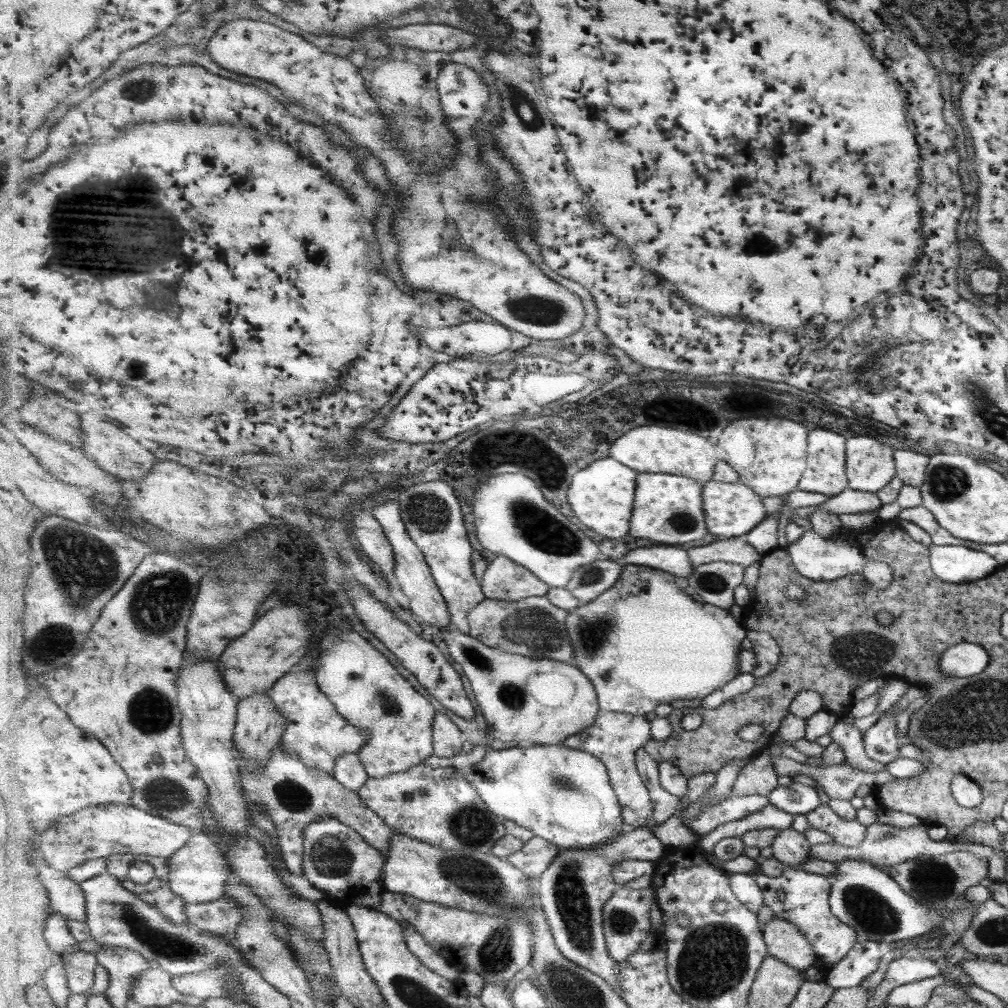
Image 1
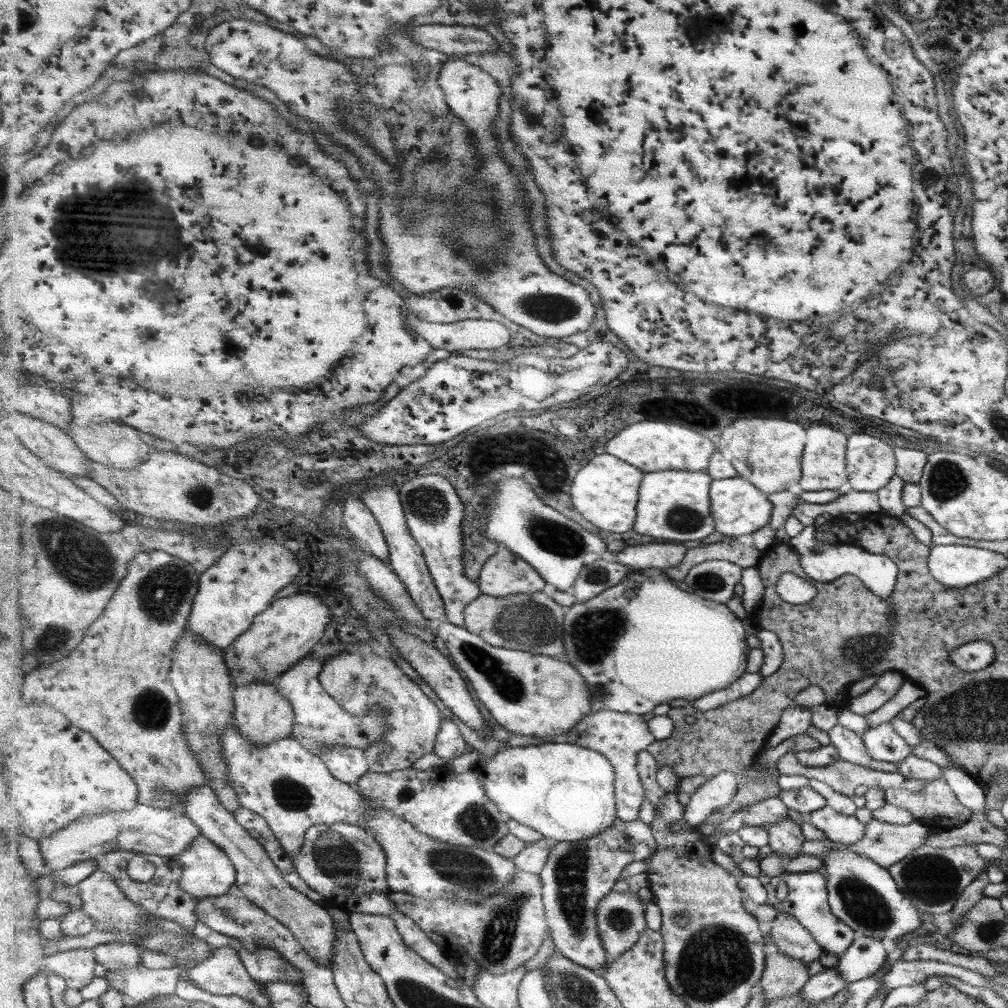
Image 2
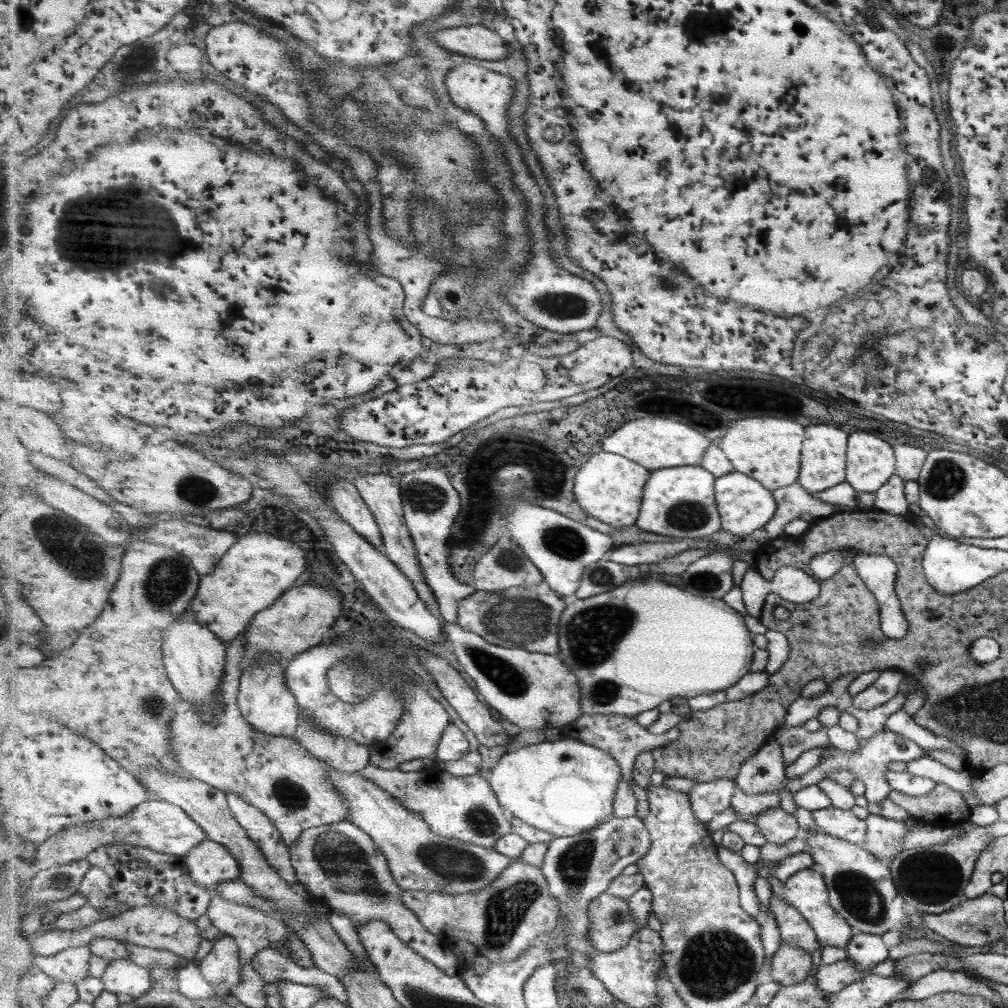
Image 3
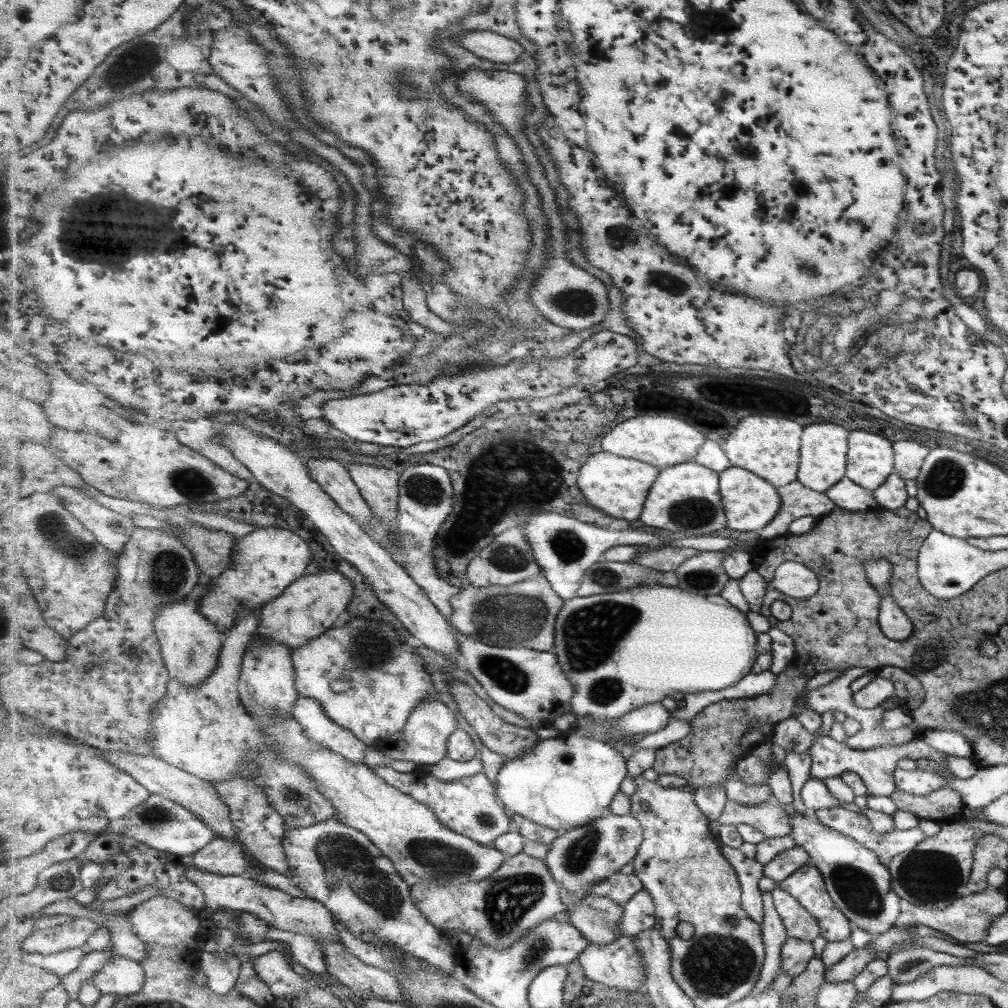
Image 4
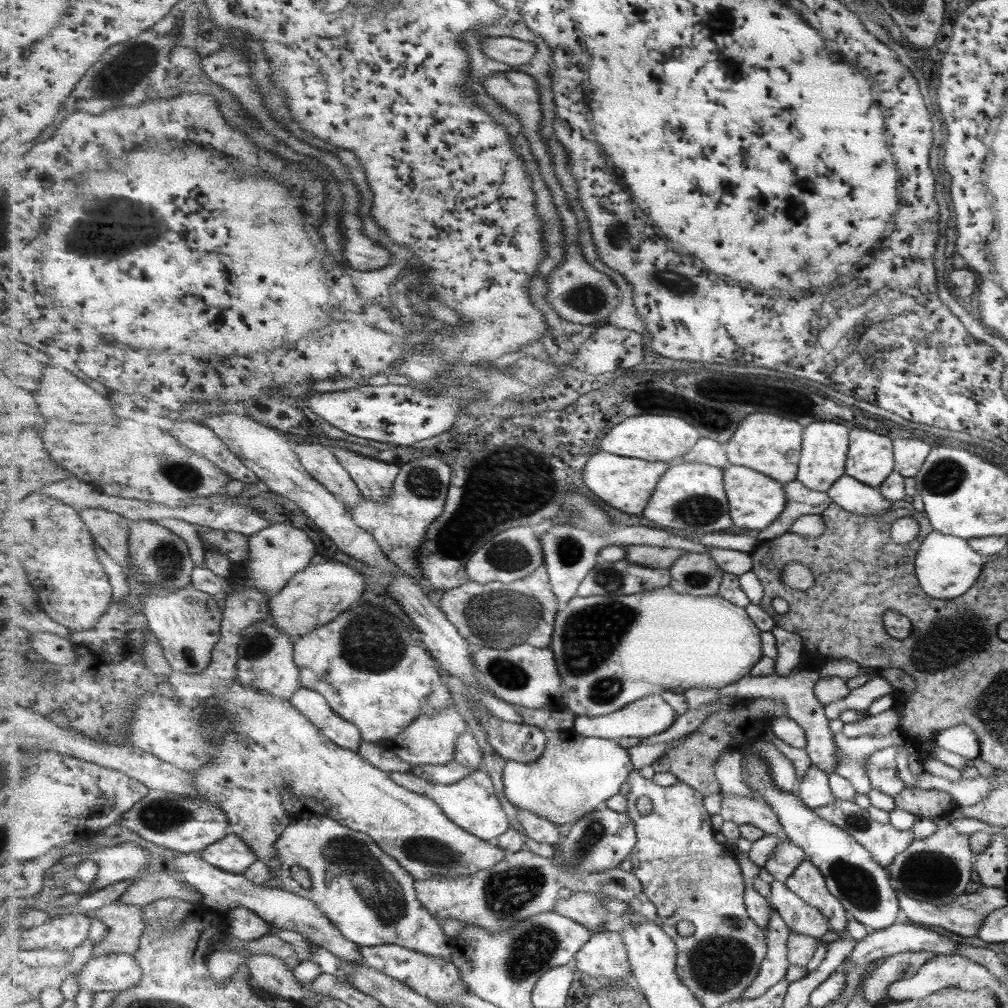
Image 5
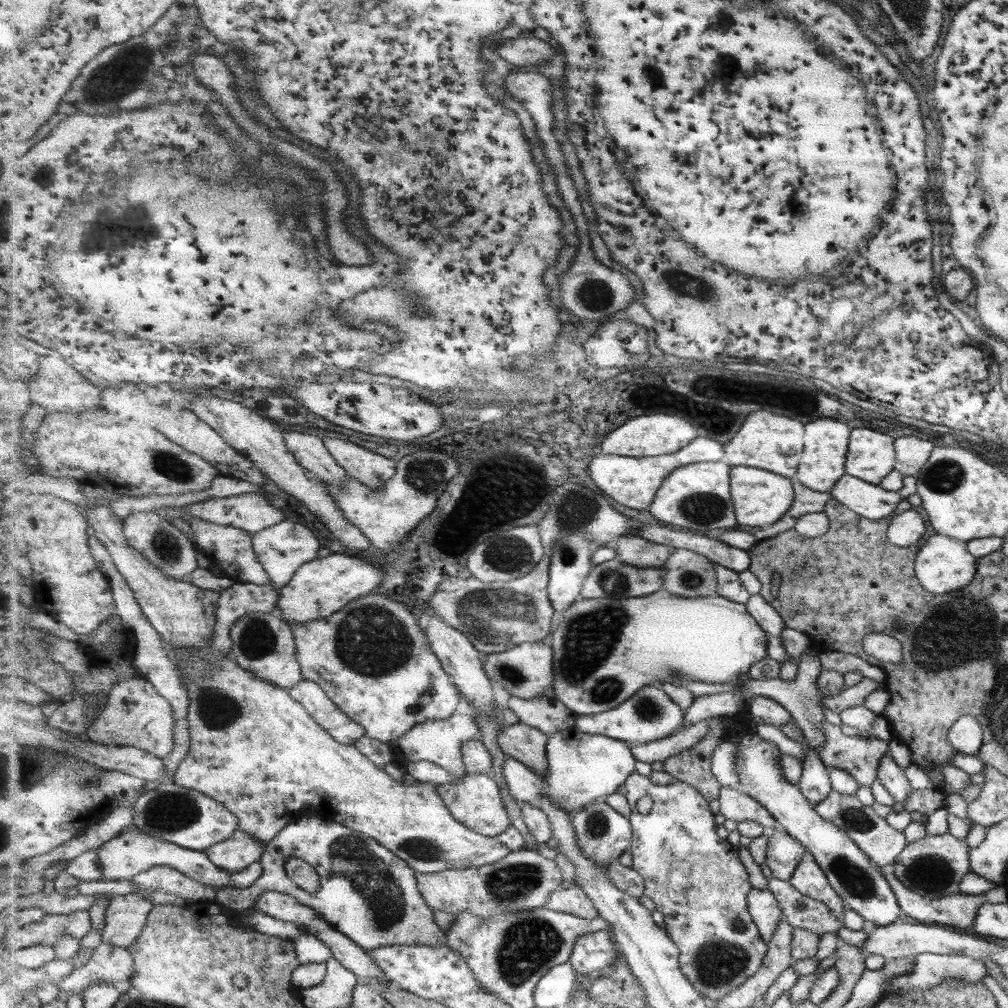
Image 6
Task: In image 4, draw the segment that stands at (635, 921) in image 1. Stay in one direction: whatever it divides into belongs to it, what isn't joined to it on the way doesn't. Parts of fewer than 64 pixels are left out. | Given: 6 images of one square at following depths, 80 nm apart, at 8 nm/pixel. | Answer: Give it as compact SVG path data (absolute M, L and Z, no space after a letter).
M589 894L571 907L570 921L593 945L609 945L623 935L624 905L598 894Z

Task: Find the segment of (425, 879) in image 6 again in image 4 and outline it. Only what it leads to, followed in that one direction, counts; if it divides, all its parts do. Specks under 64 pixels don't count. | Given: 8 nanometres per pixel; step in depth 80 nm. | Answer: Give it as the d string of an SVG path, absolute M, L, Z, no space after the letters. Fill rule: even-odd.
M521 852L517 856L507 856L503 867L483 882L440 884L433 880L413 886L411 896L417 908L439 931L467 933L475 939L483 939L485 945L495 950L506 950L527 931L566 910L561 888L545 860ZM619 872L615 873L613 877L606 878L602 880L602 882L594 884L588 892L589 894L593 893L599 896L606 896L625 906L643 889L644 884L642 880L637 877L635 873L621 874L621 872Z

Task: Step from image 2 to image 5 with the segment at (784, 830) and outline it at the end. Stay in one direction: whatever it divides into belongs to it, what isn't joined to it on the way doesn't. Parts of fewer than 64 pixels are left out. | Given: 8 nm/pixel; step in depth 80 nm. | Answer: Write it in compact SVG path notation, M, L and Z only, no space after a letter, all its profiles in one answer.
M725 795L720 815L724 821L734 821L740 826L743 824L757 826L766 835L783 835L784 828L779 815L763 800L763 797Z

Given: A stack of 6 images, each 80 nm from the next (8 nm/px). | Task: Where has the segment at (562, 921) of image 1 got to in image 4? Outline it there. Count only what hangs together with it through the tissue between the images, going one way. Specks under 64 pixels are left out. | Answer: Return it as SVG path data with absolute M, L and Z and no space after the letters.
M606 810L606 814L593 823L561 834L550 844L545 863L562 888L572 892L577 900L582 900L586 898L588 890L594 884L613 877L623 866L633 863L635 857L639 855L643 841L645 841L643 828L635 816L632 814L620 816Z

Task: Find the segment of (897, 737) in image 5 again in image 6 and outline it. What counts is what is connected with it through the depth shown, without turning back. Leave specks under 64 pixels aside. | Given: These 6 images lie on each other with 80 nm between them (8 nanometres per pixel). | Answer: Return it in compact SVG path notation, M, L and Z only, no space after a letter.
M826 720L819 729L823 734L823 744L817 756L823 766L844 770L858 786L870 786L876 779L877 763L885 754L888 741L845 736L840 726L833 726Z

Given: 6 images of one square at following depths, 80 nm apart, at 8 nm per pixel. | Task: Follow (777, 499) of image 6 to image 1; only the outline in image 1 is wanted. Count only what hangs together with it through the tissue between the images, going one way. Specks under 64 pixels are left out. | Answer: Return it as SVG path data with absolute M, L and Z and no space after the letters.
M713 478L704 488L706 523L710 533L717 537L743 536L743 534L753 531L769 515L766 505L762 501L763 496L759 496L759 493L746 484L719 482Z

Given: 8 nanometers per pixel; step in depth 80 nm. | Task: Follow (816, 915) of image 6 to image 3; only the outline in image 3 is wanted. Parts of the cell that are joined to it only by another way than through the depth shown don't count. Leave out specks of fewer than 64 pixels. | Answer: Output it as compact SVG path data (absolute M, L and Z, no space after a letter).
M773 896L770 910L775 913L783 943L798 946L805 952L813 952L817 948L817 936L811 925L806 923L798 908L791 906L786 900Z

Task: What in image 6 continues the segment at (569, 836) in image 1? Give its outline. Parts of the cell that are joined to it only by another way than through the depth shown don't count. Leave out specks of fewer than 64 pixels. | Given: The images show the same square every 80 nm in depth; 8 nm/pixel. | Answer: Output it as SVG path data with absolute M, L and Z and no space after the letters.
M570 727L552 734L547 739L547 762L549 768L545 776L536 773L522 761L507 756L504 762L504 775L511 795L523 805L534 805L538 797L551 797L569 815L575 815L595 803L601 797L616 794L621 784L636 771L637 760L631 744L607 735L586 732Z

